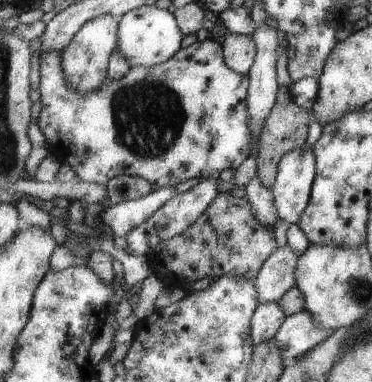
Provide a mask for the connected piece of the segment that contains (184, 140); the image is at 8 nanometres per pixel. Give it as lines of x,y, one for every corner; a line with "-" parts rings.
208,37
204,41
196,41
190,46
178,51
169,61
163,62
158,66
146,68
145,66
137,66
131,68
129,75
119,81
111,81
109,78
106,82
95,91
85,94
84,96
78,91
73,91
70,84
66,80
66,72
62,68
62,52
47,52
40,57
40,98
36,107
37,121
40,131
47,139
47,146
51,155
55,156
62,163
67,163
76,177
83,181
94,184
108,185
110,179
117,176
137,176
145,178
154,185
154,189
158,190
162,187
177,187
183,181
189,181
194,177
199,178
204,171
223,171
223,169
237,169
242,166
251,155
250,146
254,141
250,128
250,116
248,115
248,105
246,102
248,89
250,86
249,74
241,75
239,72
233,71
226,62
224,54
224,45
222,40

